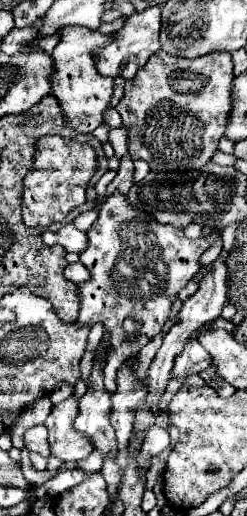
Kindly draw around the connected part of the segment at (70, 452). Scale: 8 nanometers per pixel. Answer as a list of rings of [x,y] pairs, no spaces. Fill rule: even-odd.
[[[70,398],[62,404],[52,406],[50,416],[46,418],[44,426],[48,428],[48,444],[50,454],[62,462],[78,462],[90,456],[92,442],[74,430],[72,422],[78,414],[78,400]]]

